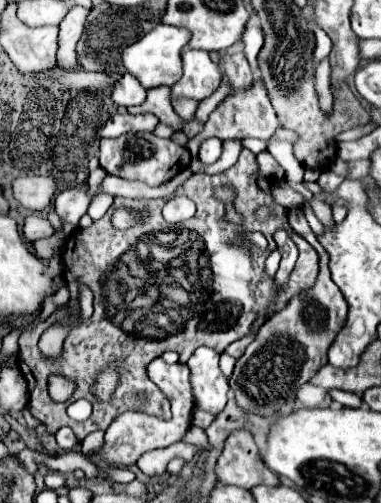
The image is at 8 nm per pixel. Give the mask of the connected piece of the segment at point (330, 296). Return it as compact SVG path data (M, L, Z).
M300 209L290 211L290 223L294 231L302 235L320 255L318 281L312 289L300 293L284 311L278 311L260 327L254 341L246 347L246 353L236 361L230 377L230 389L236 395L236 405L246 413L264 417L280 413L284 405L294 403L298 387L308 383L314 373L328 363L326 353L344 327L348 315L348 305L328 271L328 253L312 233L304 213Z

